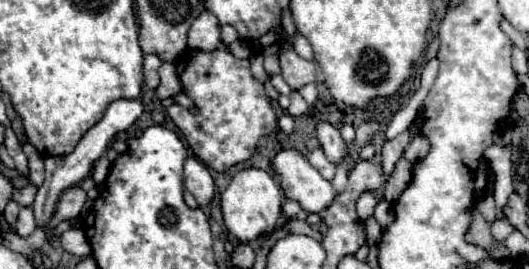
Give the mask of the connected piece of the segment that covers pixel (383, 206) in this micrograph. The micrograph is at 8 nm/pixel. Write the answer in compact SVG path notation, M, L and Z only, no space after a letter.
M378 201L374 209L374 217L382 229L386 229L394 221L394 209L388 201Z

